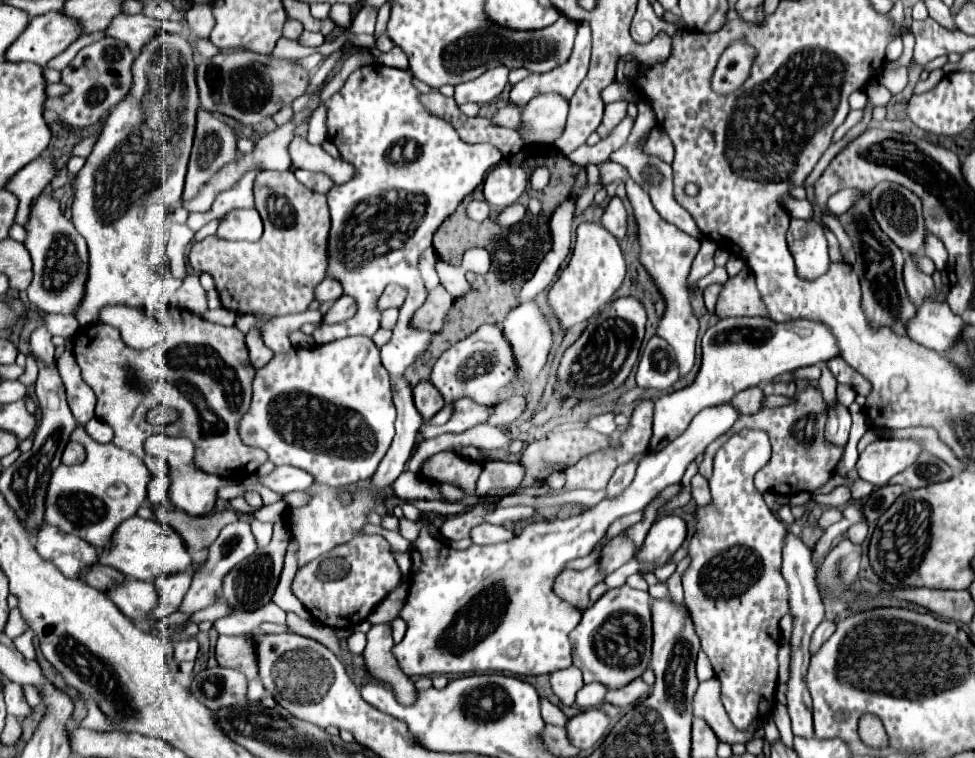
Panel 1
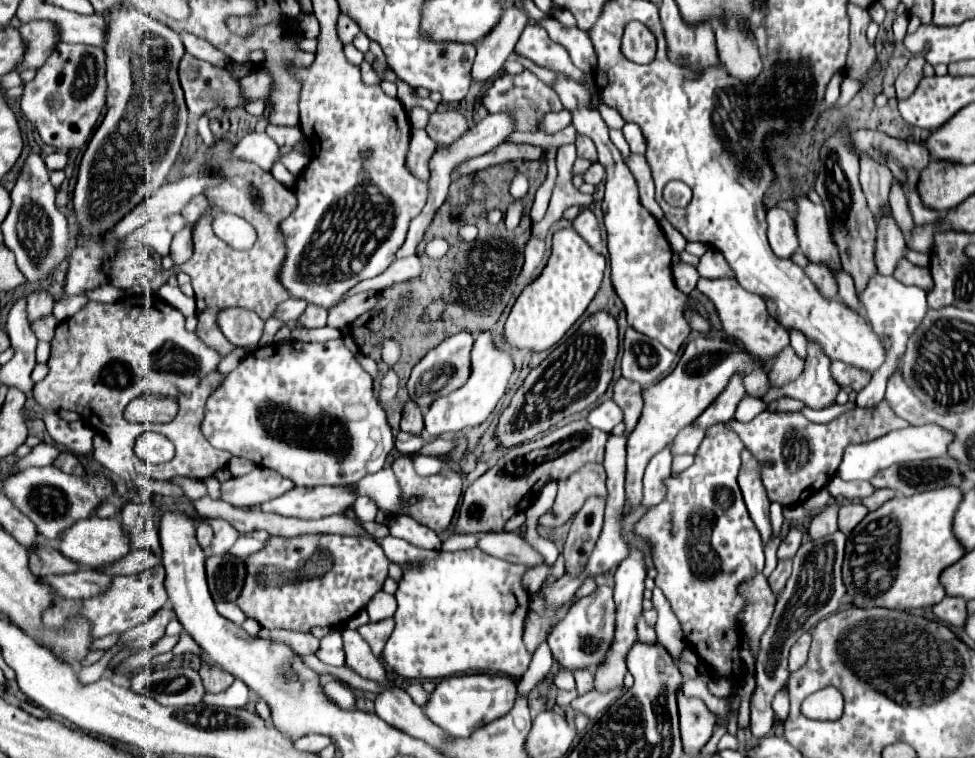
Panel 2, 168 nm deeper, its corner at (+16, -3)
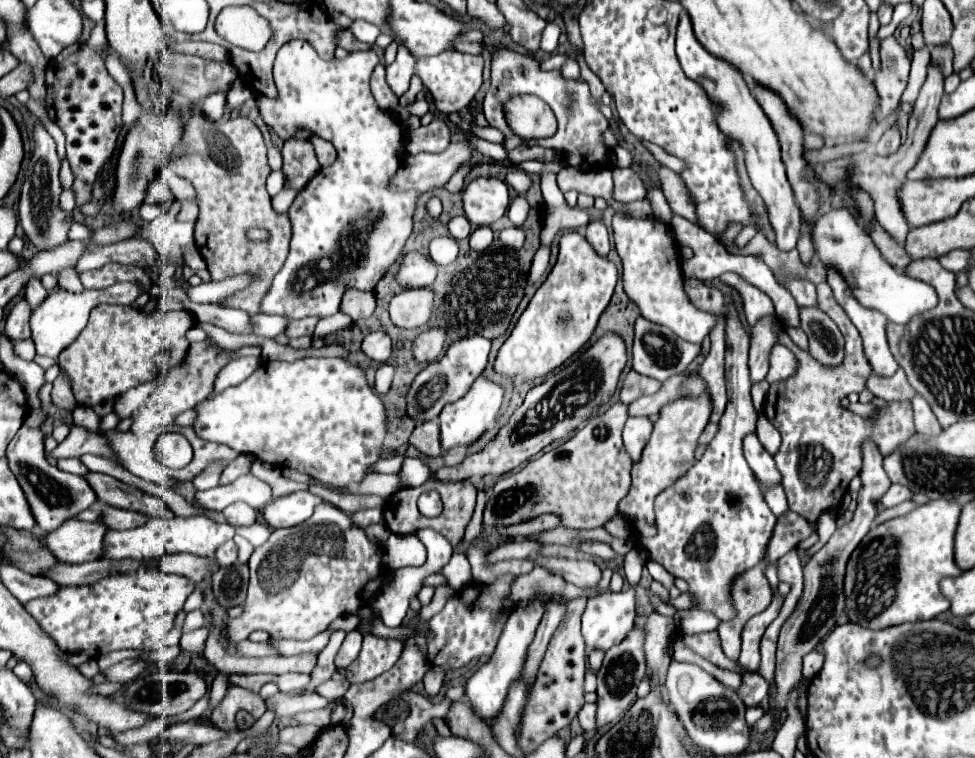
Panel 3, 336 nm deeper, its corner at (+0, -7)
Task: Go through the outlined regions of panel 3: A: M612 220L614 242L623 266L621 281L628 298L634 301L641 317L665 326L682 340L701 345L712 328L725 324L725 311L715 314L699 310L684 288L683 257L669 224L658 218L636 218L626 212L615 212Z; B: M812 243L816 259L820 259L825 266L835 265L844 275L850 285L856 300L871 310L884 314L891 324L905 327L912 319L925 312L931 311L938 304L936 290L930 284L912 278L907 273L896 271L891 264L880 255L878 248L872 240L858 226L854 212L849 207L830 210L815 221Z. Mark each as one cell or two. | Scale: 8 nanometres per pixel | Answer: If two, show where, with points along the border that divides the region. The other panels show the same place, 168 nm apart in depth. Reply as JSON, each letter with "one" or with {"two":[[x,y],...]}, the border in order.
{"A":"one","B":"one"}

